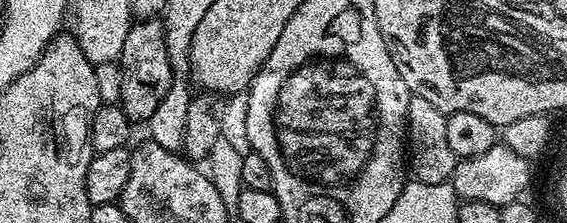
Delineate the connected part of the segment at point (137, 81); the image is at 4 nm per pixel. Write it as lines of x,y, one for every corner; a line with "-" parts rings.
159,18
133,22
126,45
122,45
118,67
124,70
120,75
119,106
123,107
129,119
147,121
154,109
158,109
158,101
166,97
166,89
170,89
172,84
170,57
166,57
164,24

